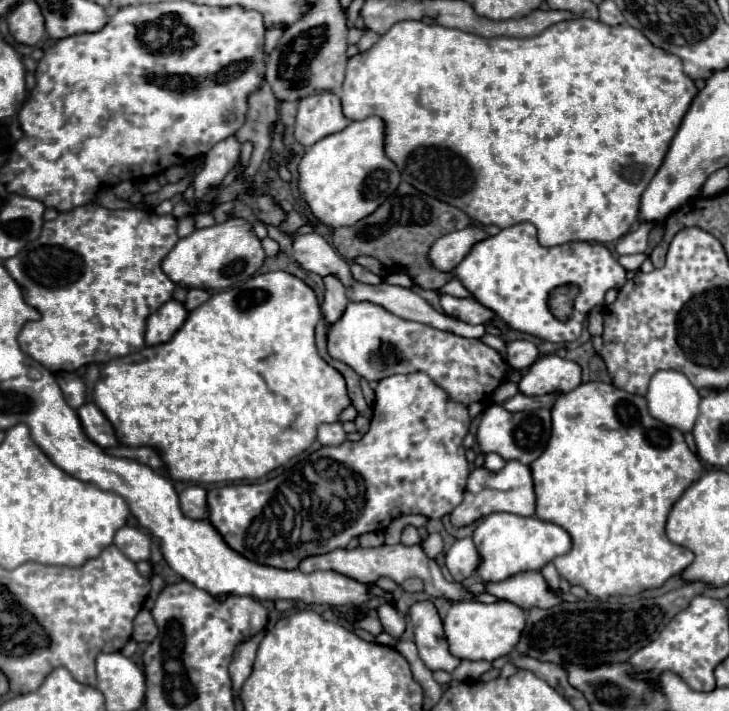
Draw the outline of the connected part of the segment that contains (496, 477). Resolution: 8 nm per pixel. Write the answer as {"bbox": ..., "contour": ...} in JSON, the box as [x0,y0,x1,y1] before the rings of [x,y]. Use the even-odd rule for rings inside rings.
{"bbox":[451,460,535,526],"contour":[[[511,460],[505,468],[497,474],[487,472],[485,468],[477,468],[471,472],[467,480],[465,500],[451,512],[453,526],[467,526],[491,512],[515,512],[519,516],[533,516],[535,514],[535,492],[533,492],[533,478],[531,468]]]}

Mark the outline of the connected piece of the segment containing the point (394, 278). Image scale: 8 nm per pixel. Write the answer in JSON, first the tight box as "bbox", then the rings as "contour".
{"bbox":[385,274,415,288],"contour":[[[389,274],[389,276],[385,276],[385,282],[395,284],[395,286],[403,286],[403,288],[413,288],[415,286],[415,282],[409,274]]]}

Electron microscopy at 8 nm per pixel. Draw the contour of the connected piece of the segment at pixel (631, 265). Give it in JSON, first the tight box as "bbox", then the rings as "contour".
{"bbox":[619,254,647,270],"contour":[[[633,254],[633,256],[621,256],[619,258],[619,264],[625,268],[625,270],[637,270],[643,260],[647,258],[647,254]]]}

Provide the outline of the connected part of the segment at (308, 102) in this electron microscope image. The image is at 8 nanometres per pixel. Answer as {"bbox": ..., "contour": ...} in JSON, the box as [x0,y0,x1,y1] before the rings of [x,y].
{"bbox":[295,92,349,146],"contour":[[[319,92],[299,100],[295,138],[303,146],[313,146],[321,138],[341,132],[349,120],[341,112],[341,100],[333,92]]]}

